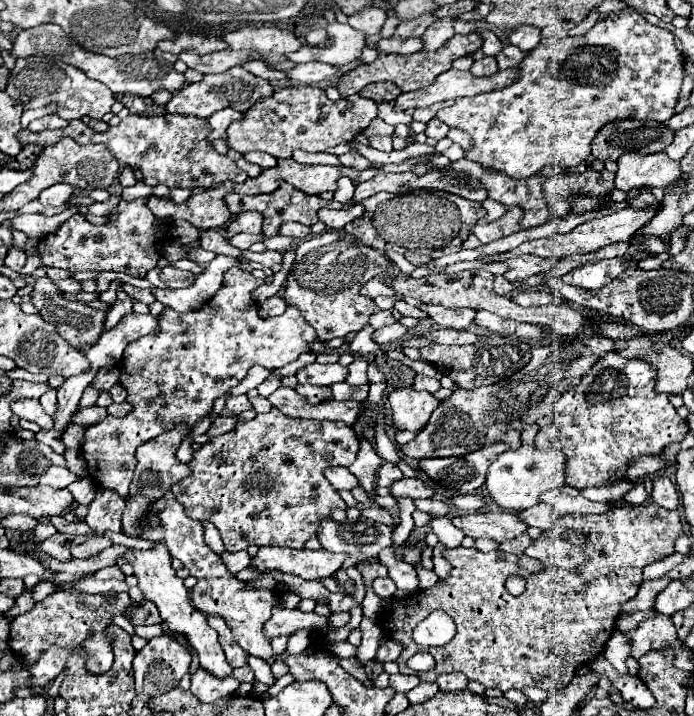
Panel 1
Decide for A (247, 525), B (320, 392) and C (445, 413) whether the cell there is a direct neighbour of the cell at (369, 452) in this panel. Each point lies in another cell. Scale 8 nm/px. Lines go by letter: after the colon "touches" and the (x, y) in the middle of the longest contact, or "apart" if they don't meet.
A: touches (356, 454)
B: apart
C: apart

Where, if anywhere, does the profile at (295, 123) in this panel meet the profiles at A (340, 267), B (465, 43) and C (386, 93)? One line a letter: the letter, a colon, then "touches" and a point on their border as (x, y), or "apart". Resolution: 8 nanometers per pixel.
A: apart
B: touches (349, 95)
C: touches (368, 98)

